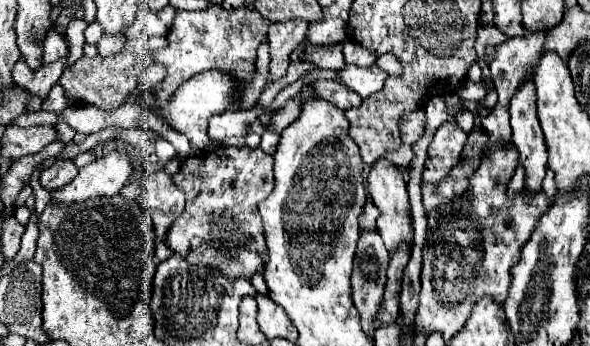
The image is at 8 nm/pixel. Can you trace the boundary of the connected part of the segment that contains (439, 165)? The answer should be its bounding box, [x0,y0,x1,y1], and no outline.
[421,122,467,184]

